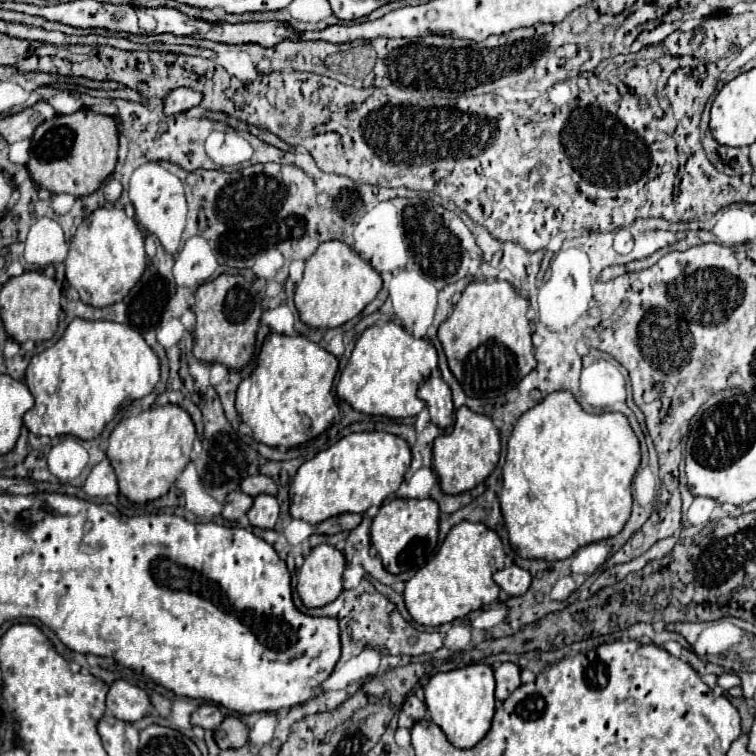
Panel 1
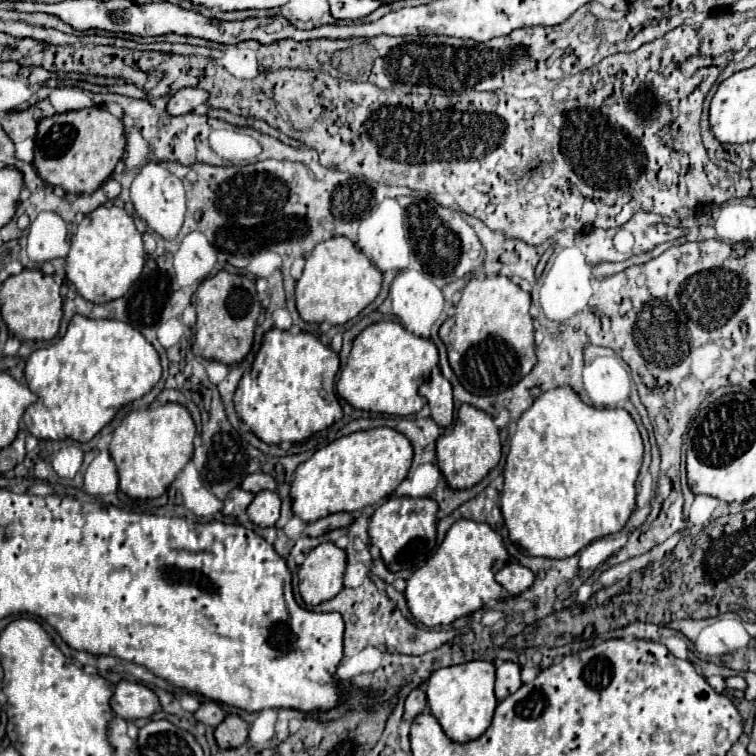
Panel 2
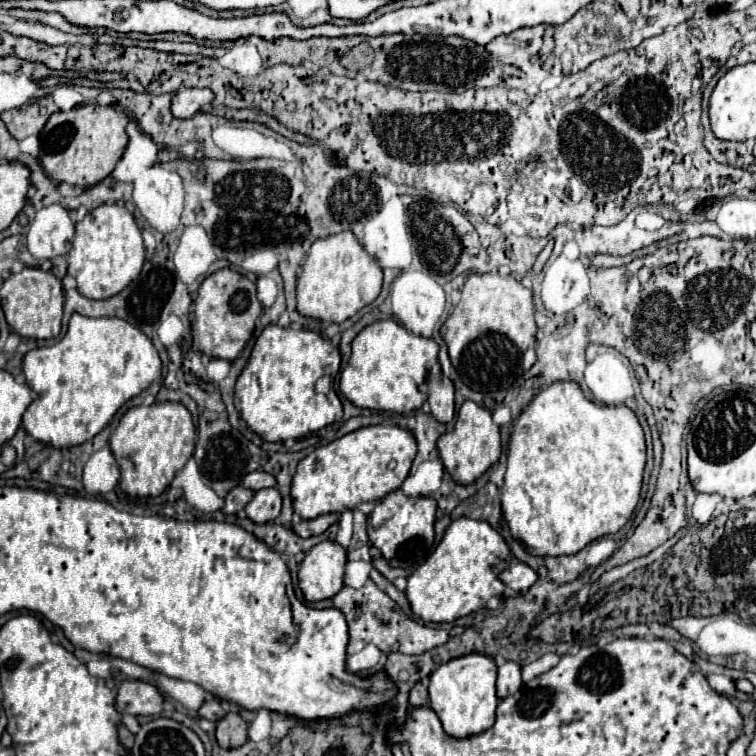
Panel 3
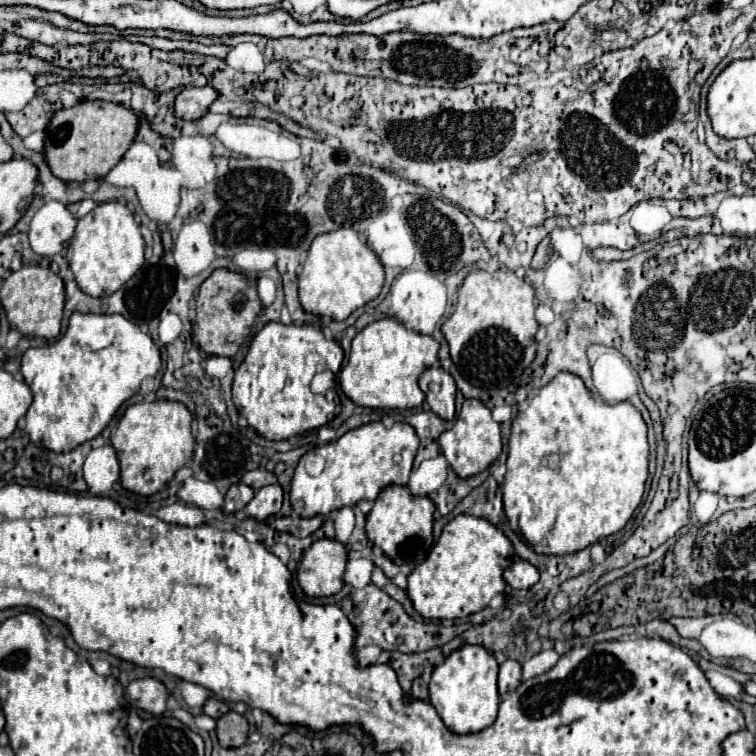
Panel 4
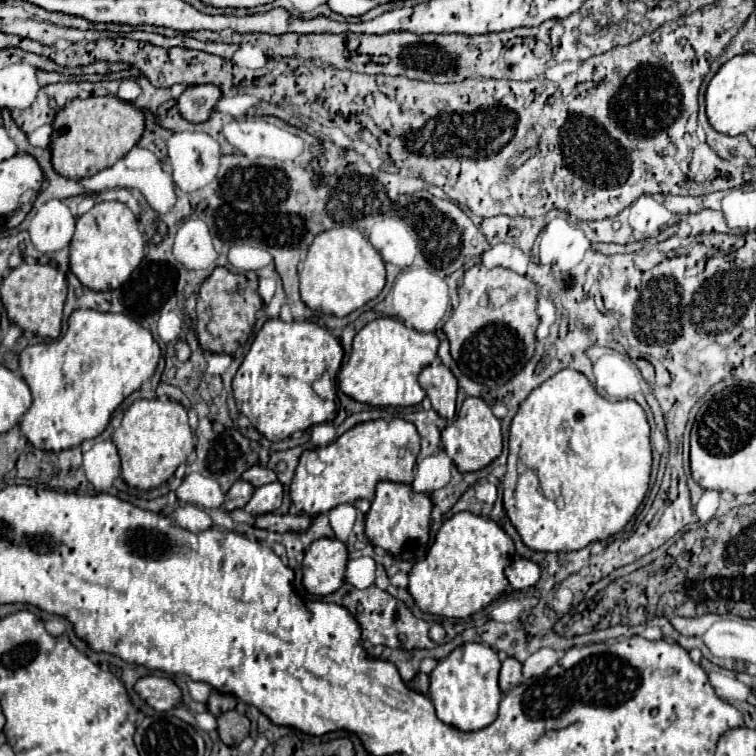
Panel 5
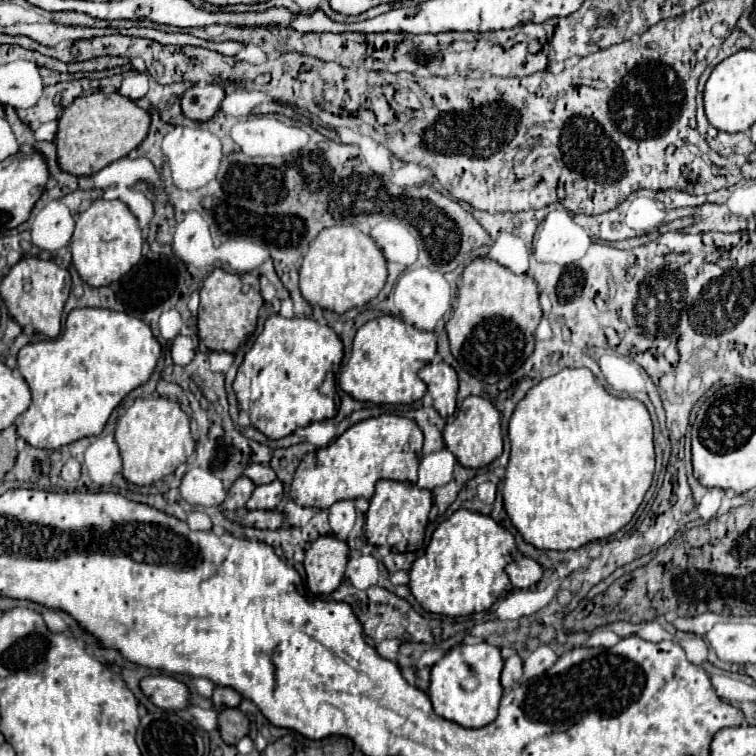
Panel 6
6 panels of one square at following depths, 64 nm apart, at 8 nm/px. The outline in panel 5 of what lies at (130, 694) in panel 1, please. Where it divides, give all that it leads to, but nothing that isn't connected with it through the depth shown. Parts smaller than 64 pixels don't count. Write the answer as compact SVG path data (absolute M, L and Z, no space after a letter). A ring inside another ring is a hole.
M144 676L134 684L134 692L156 712L172 710L180 702L180 688L168 678Z

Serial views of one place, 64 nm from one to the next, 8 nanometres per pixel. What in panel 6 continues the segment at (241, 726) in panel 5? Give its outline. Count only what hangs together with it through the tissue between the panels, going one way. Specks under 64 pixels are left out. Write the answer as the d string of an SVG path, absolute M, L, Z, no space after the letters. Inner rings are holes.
M228 708L228 710L220 712L218 726L220 726L222 740L226 744L236 744L240 738L244 738L248 734L250 722L248 722L246 714L240 712L238 708Z

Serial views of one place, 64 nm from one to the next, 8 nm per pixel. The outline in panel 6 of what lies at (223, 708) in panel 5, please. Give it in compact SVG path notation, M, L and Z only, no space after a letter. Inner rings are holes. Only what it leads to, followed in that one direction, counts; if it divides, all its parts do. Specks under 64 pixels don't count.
M216 686L214 694L212 694L212 704L216 712L222 712L224 708L236 708L240 704L242 696L232 690L232 688L224 688L224 686Z

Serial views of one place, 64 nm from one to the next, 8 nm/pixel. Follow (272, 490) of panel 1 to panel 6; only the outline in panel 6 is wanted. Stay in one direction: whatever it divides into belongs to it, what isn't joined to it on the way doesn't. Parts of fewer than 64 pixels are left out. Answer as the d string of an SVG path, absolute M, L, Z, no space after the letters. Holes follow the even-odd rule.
M250 464L246 470L244 470L244 476L250 478L256 486L260 484L268 484L272 480L276 480L276 474L270 466L262 466L262 464Z

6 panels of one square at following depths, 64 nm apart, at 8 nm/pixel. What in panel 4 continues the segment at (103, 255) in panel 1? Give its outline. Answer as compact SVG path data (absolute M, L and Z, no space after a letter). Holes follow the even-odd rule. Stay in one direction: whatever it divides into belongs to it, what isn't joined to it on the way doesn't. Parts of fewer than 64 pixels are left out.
M102 202L78 220L76 234L68 246L68 264L80 290L92 298L110 296L120 290L144 264L144 240L132 212L120 202Z

